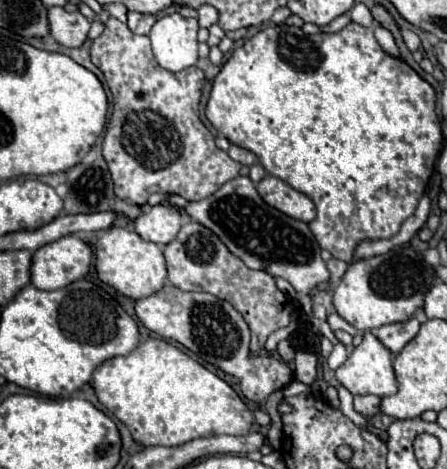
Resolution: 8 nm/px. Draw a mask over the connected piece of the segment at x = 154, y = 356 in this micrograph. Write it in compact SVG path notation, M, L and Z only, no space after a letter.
M149 338L131 354L105 360L93 372L99 402L121 420L141 446L179 446L211 434L249 434L253 414L237 392L173 344Z

